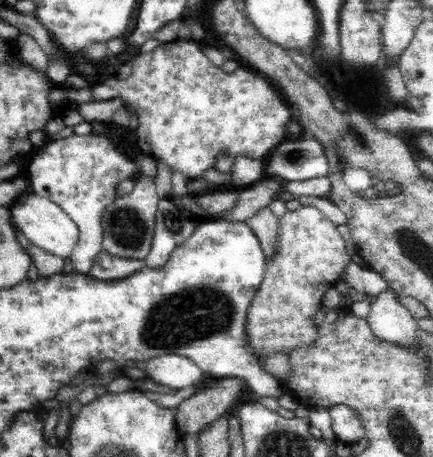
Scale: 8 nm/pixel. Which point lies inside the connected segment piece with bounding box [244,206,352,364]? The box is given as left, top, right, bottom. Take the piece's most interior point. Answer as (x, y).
(309, 258)

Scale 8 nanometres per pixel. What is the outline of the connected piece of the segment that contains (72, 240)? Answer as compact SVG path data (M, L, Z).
M31 191L18 198L10 206L10 218L12 225L16 225L16 230L24 234L30 245L54 256L68 258L78 242L78 227L64 212L64 209L52 203L51 200L41 198Z

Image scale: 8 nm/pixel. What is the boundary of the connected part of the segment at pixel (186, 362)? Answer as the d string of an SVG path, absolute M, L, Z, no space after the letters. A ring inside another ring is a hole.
M163 354L148 359L142 365L146 377L168 388L186 388L198 386L205 373L195 362L179 354Z

